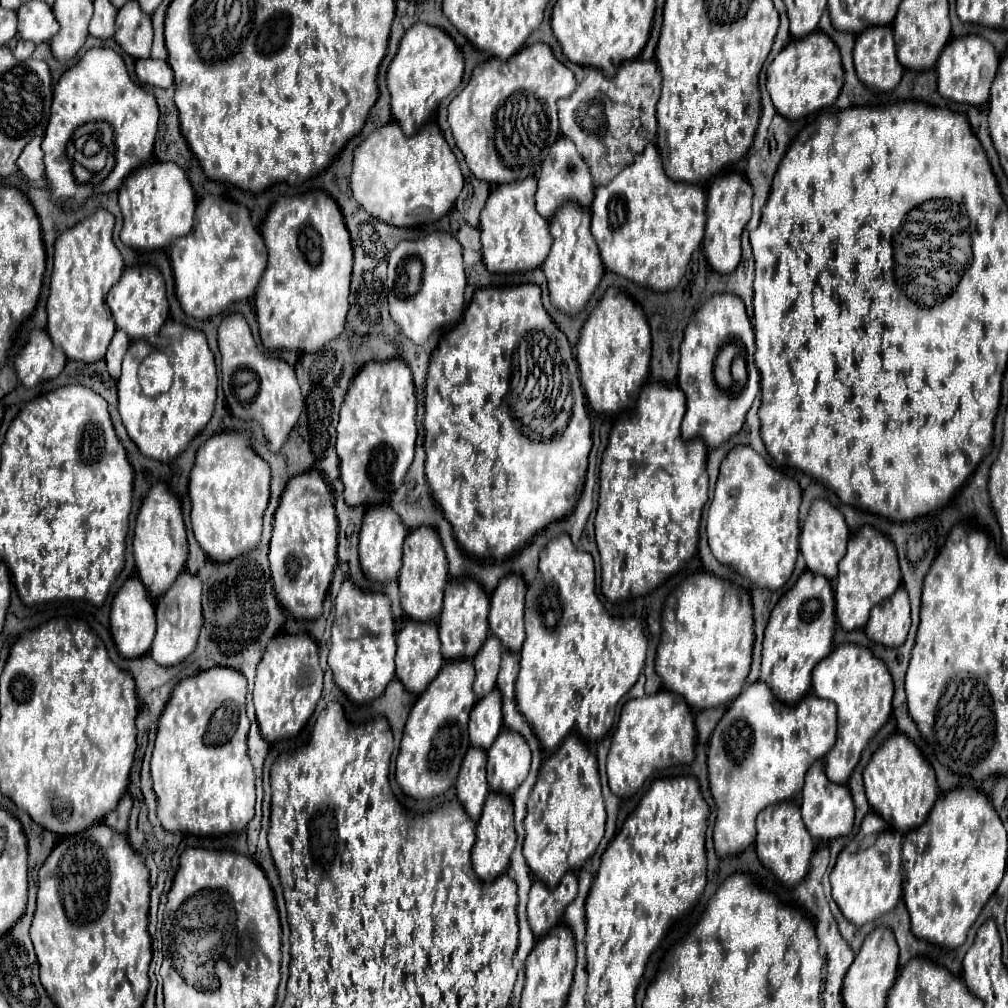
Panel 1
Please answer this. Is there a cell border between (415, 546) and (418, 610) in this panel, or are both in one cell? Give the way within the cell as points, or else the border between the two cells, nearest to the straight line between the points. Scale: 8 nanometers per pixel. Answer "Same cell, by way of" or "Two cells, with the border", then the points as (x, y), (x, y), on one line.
Same cell, by way of (417, 610)

